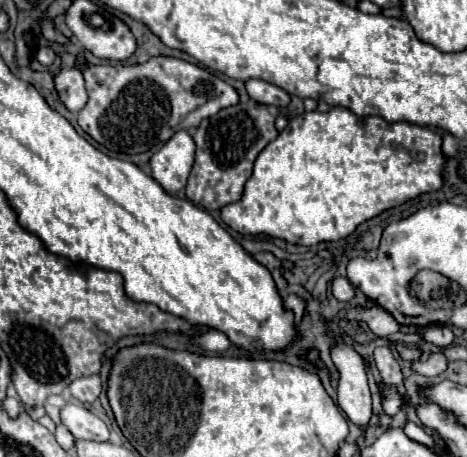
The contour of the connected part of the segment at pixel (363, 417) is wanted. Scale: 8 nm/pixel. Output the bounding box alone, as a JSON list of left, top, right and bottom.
[332,344,372,430]

